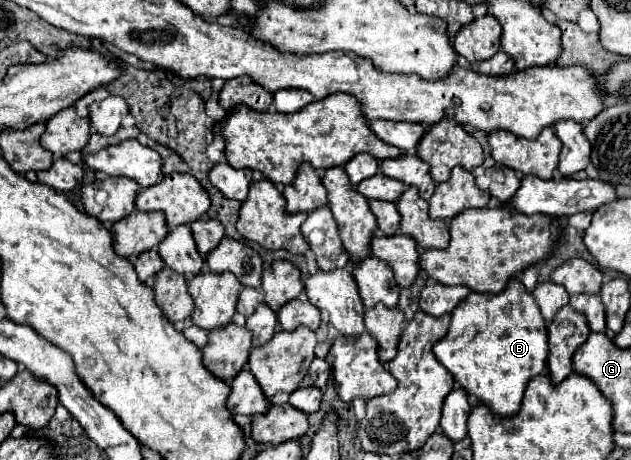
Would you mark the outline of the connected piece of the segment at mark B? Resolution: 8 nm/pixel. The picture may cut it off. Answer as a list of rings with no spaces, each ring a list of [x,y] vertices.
[[[512,278],[506,290],[500,294],[470,294],[458,304],[458,308],[452,312],[452,324],[450,324],[448,334],[442,340],[438,340],[438,344],[432,348],[438,362],[444,364],[454,376],[454,380],[462,386],[462,388],[454,388],[446,396],[444,406],[442,406],[440,428],[452,442],[458,442],[466,436],[466,420],[470,414],[468,394],[474,396],[478,402],[488,404],[488,408],[500,416],[512,416],[520,410],[528,380],[544,372],[546,368],[546,356],[548,356],[548,336],[546,334],[548,334],[546,322],[540,316],[538,304],[534,296],[526,292],[524,284],[520,284],[518,278]]]

